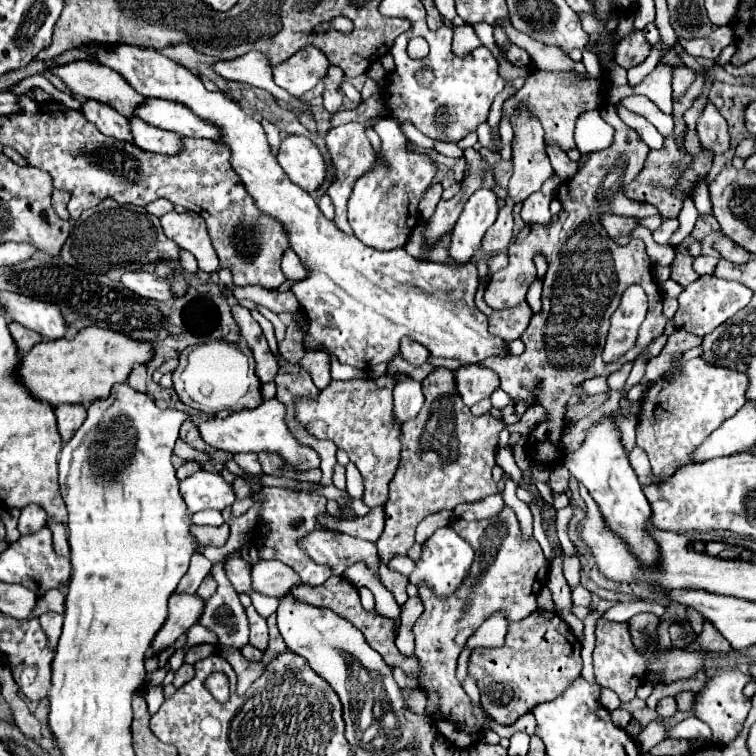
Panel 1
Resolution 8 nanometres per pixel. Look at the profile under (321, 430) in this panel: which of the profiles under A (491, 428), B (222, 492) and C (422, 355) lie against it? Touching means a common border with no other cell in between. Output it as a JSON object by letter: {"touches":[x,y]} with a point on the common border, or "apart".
{"A":{"touches":[397,465]},"B":"apart","C":{"touches":[410,362]}}

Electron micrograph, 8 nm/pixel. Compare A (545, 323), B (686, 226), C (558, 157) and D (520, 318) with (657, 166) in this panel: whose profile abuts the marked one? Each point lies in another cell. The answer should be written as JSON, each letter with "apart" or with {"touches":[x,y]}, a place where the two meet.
{"A":{"touches":[632,180]},"B":{"touches":[682,204]},"C":"apart","D":"apart"}

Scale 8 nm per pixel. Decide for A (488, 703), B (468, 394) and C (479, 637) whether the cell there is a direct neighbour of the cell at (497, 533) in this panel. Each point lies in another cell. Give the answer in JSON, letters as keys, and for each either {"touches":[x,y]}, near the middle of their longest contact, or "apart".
{"A":{"touches":[525,617]},"B":"apart","C":{"touches":[486,621]}}

